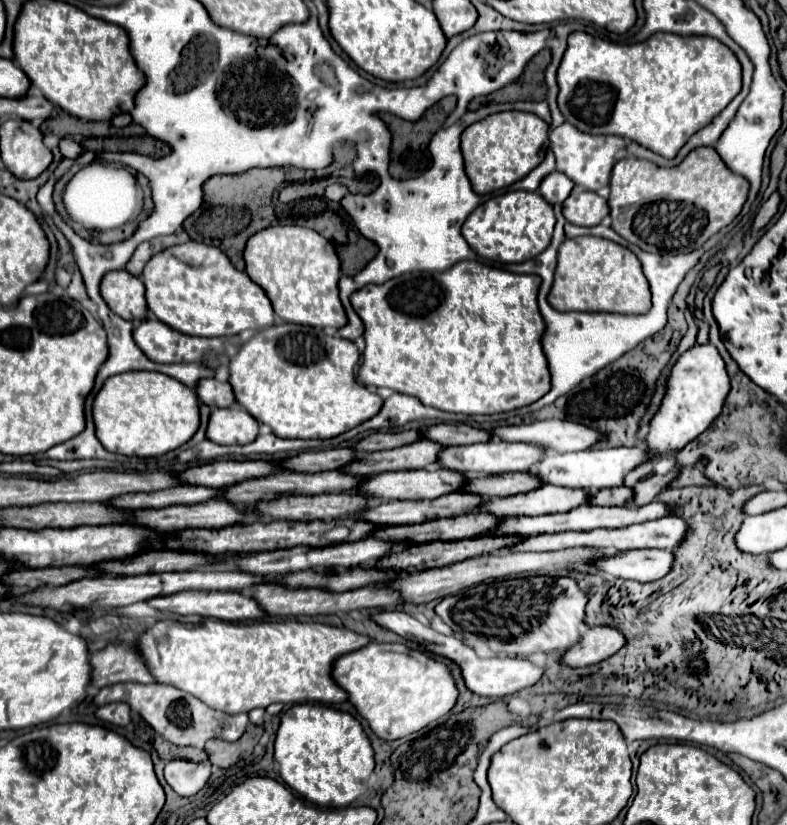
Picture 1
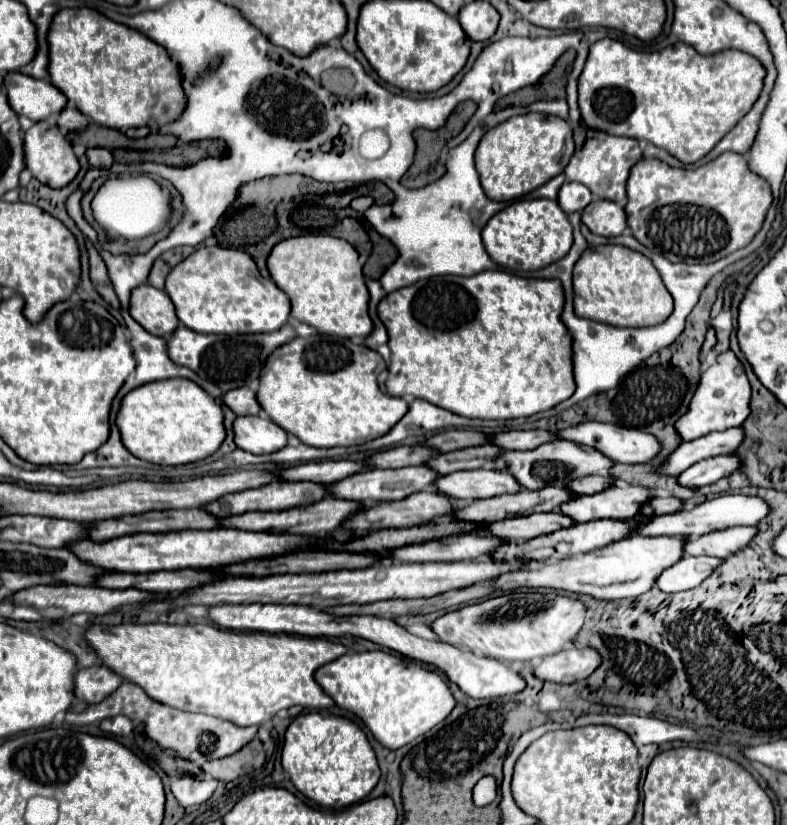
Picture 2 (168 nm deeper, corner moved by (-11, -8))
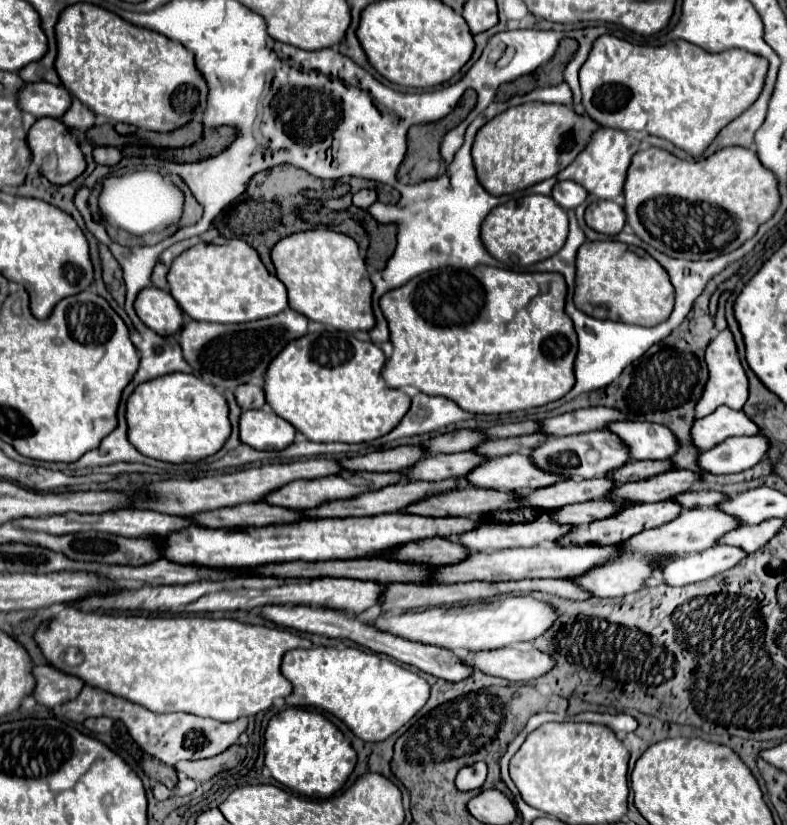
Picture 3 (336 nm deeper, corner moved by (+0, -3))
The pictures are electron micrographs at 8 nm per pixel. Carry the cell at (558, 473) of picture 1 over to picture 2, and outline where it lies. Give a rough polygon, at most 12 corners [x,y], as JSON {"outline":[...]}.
{"outline":[[743,428],[711,432],[681,442],[659,466],[661,476],[679,476],[699,460],[733,452]]}

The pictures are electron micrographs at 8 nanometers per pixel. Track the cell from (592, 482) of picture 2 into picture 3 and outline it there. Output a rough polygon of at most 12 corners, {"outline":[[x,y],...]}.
{"outline":[[630,461],[610,473],[618,483],[642,481],[672,469],[672,461]]}

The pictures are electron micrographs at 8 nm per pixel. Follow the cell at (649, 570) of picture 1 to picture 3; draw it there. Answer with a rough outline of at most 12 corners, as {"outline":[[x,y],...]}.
{"outline":[[716,545],[670,561],[668,585],[706,581],[748,553]]}

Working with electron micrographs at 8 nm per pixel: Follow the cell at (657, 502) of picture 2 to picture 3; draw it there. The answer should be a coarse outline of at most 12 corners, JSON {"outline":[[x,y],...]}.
{"outline":[[692,491],[674,497],[684,509],[716,507],[720,491]]}

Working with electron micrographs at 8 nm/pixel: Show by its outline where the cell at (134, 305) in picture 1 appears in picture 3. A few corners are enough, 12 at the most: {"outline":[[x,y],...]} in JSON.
{"outline":[[148,287],[138,317],[158,335],[176,335],[184,311],[168,291]]}

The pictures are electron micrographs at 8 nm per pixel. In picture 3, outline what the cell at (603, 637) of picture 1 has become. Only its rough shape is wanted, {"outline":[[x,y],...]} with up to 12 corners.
{"outline":[[504,647],[462,657],[464,665],[508,681],[554,667],[538,649]]}

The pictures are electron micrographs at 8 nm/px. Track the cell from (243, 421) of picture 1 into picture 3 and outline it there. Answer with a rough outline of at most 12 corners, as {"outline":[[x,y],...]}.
{"outline":[[244,411],[240,439],[286,449],[294,427],[276,413]]}

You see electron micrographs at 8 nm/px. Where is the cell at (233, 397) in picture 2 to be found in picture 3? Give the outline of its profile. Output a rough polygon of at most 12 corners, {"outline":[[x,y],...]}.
{"outline":[[240,385],[234,395],[242,409],[262,409],[260,385]]}

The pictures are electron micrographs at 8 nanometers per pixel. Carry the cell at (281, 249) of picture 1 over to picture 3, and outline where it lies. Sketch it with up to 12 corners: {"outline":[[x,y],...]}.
{"outline":[[312,229],[272,249],[290,307],[370,331],[372,281],[358,243]]}

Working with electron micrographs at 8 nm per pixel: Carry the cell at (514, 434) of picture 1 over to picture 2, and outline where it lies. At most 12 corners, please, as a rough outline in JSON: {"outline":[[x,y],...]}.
{"outline":[[583,422],[555,432],[613,462],[647,462],[655,436],[615,424]]}

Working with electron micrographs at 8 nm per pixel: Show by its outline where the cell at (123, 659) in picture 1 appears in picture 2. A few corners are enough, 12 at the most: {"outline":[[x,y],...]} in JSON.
{"outline":[[107,666],[75,674],[75,696],[97,704],[123,678]]}

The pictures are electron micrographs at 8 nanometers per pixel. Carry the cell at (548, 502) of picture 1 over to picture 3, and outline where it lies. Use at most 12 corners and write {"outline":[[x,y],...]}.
{"outline":[[674,469],[644,481],[624,483],[608,499],[668,501],[702,475]]}

